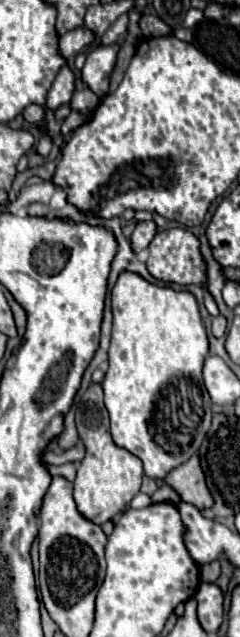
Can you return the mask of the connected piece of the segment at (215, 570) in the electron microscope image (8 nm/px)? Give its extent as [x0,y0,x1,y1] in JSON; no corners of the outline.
[201,562,221,582]

